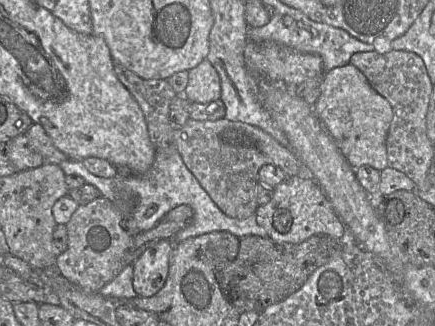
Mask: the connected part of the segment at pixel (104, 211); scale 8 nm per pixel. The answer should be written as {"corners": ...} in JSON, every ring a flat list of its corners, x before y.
{"corners":[[103,196,79,205,66,225,67,249,56,258,57,270,84,292,99,293,125,268,125,253,133,245,134,236,121,227,122,218,117,207]]}

